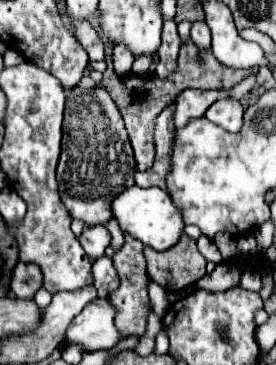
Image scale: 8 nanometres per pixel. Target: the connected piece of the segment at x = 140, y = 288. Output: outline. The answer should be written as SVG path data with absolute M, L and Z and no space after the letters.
M125 238L125 246L113 256L113 266L121 278L121 286L109 294L109 300L117 308L117 330L125 332L125 326L131 326L131 320L147 320L149 316L149 278L145 270L143 244Z

